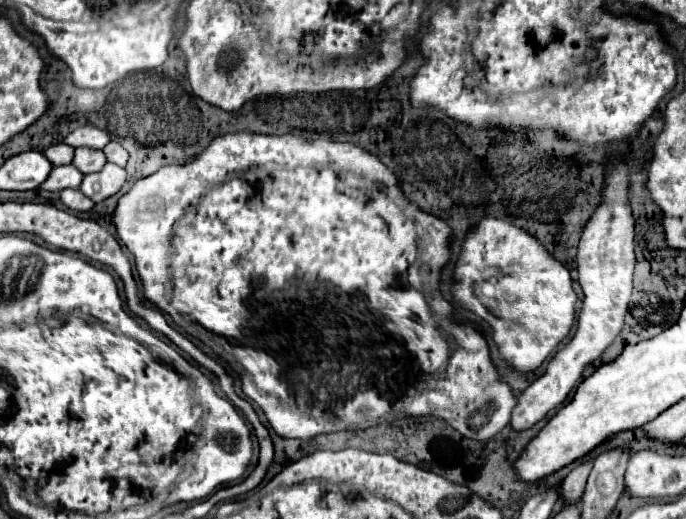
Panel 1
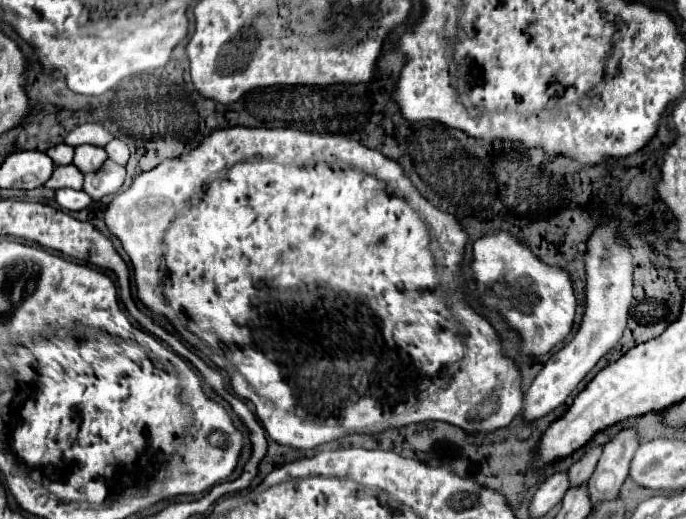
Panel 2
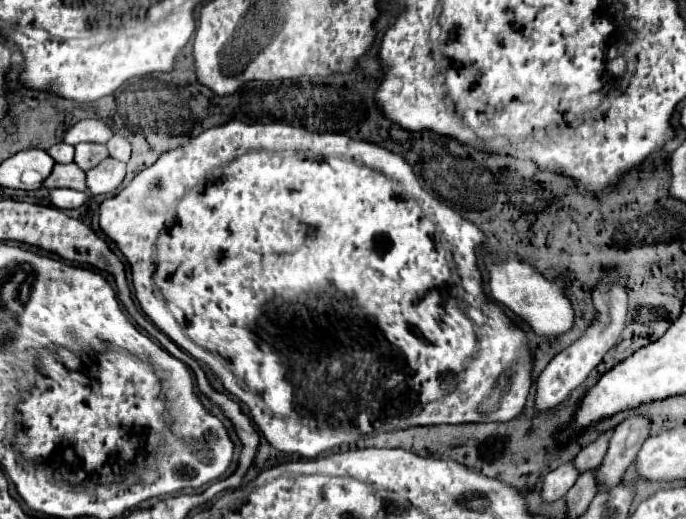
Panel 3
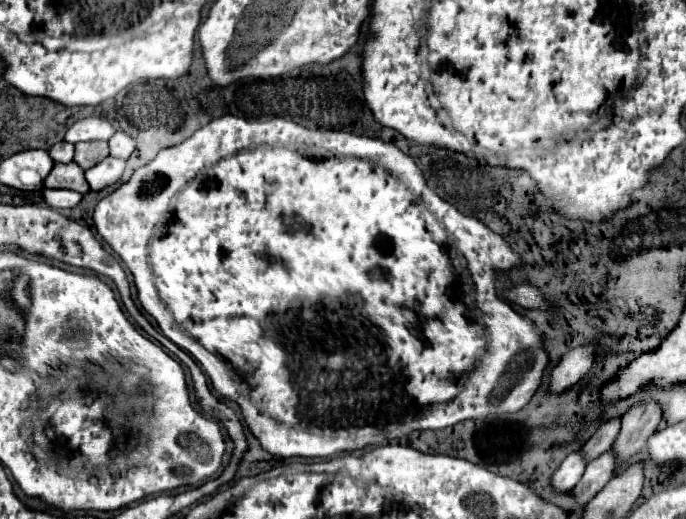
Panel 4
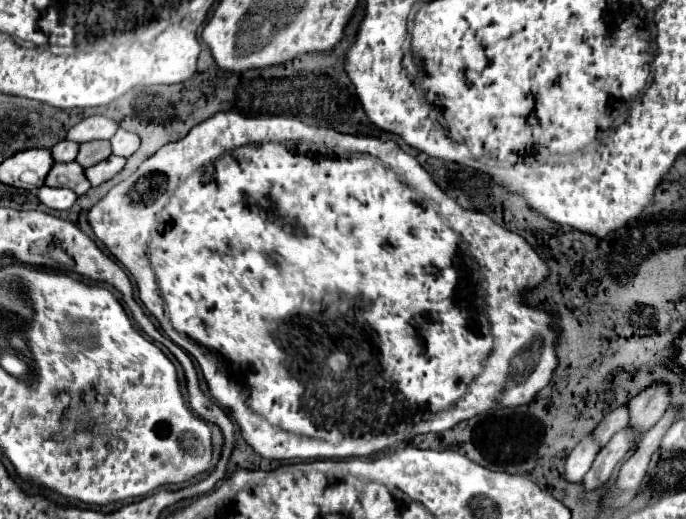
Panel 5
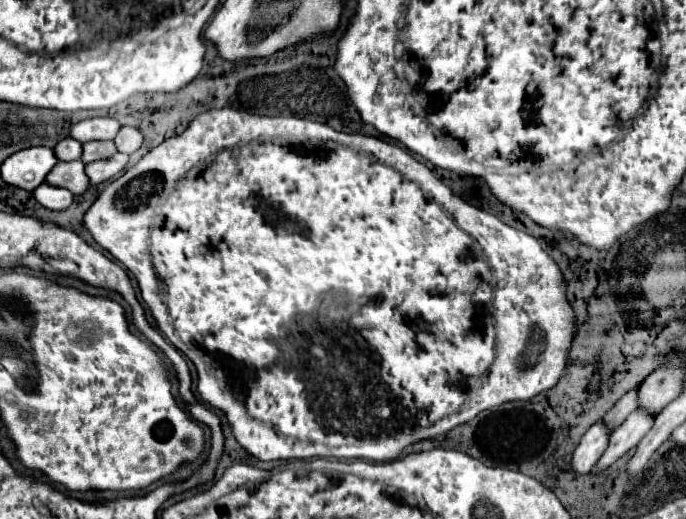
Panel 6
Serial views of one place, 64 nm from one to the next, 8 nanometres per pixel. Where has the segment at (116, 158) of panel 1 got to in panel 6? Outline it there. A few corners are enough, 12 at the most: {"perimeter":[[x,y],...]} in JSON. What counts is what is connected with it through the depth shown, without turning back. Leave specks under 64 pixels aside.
{"perimeter":[[122,126],[114,138],[118,152],[136,152],[144,136],[134,126]]}

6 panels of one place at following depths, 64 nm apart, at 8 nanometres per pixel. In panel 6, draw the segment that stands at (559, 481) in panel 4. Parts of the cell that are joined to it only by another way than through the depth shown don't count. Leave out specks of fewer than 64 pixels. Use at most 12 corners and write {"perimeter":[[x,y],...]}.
{"perimeter":[[598,420],[574,452],[572,468],[590,472],[612,434]]}

